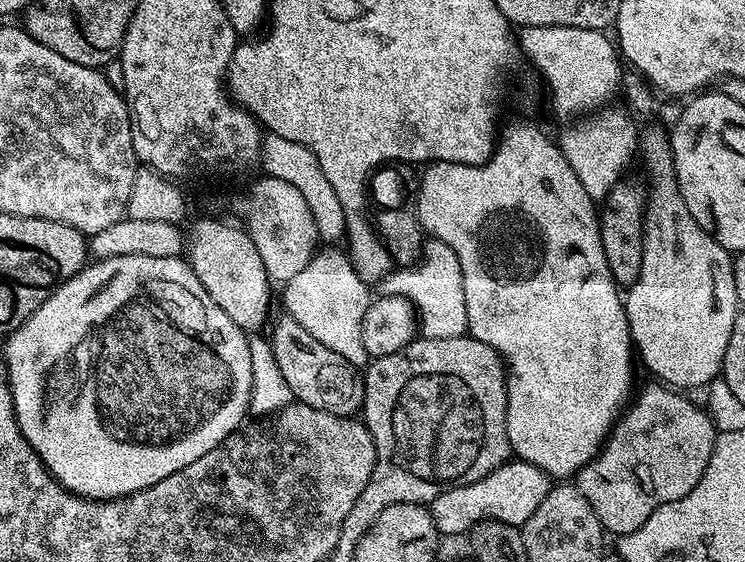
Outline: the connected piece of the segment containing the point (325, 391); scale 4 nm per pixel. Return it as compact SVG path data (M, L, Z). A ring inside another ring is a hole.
M281 314L275 320L276 317L270 324L270 347L289 393L299 403L314 410L346 417L359 413L362 408L362 384L358 379L357 369L338 354L334 354L334 350L322 346L318 338L310 338L310 334L302 330L293 316Z

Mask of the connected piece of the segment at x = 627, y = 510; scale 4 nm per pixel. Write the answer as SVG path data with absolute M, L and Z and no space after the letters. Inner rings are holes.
M660 382L651 383L631 397L630 403L612 425L608 439L600 447L600 453L574 477L576 487L586 502L590 502L601 528L605 533L612 535L613 532L616 538L638 530L642 522L646 522L646 518L658 510L658 506L686 498L686 494L698 486L716 445L718 431L707 407L700 405L699 408L694 401L684 397L687 395L683 391L673 390Z

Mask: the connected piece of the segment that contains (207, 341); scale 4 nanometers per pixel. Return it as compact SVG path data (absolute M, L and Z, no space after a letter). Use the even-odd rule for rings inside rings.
M119 256L118 258L96 260L89 263L81 268L80 271L75 272L65 284L53 290L50 298L46 298L46 302L42 302L40 309L5 340L8 341L4 344L4 364L2 364L2 368L3 371L8 373L8 386L12 391L12 405L14 406L14 414L16 415L20 432L26 438L29 446L36 451L37 458L44 464L49 474L63 486L64 490L72 492L76 496L82 496L86 500L118 500L134 494L138 490L146 490L150 486L154 486L154 482L162 482L162 478L170 478L170 474L190 466L190 462L198 462L198 458L202 458L202 454L214 450L227 436L232 435L245 423L244 416L246 417L248 412L248 399L252 396L252 363L250 362L250 352L248 350L249 337L214 303L210 298L210 294L206 294L202 282L198 282L198 278L194 274L192 267L188 265L187 259L180 256L171 256L170 258Z

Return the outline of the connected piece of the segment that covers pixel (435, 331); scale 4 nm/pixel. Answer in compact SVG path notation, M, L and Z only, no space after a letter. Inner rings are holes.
M429 239L424 248L424 257L411 266L389 271L383 277L383 291L387 295L407 300L418 317L418 332L421 337L454 338L468 332L466 298L462 286L462 270L454 250L446 242Z

